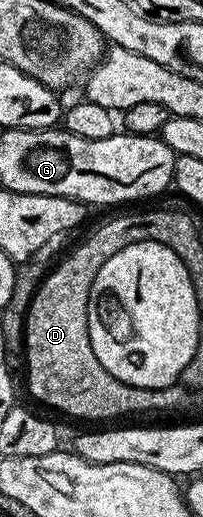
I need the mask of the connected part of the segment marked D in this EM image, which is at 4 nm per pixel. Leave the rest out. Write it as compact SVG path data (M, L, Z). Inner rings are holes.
M115 215L111 217L111 225L107 224L105 229L95 225L90 233L81 246L48 272L33 295L23 332L27 389L49 408L91 421L87 423L111 423L114 417L147 413L150 409L174 411L185 401L183 392L133 387L109 375L101 367L101 359L93 355L93 343L89 343L89 295L97 271L117 251L147 241L147 229L123 229L119 216Z

